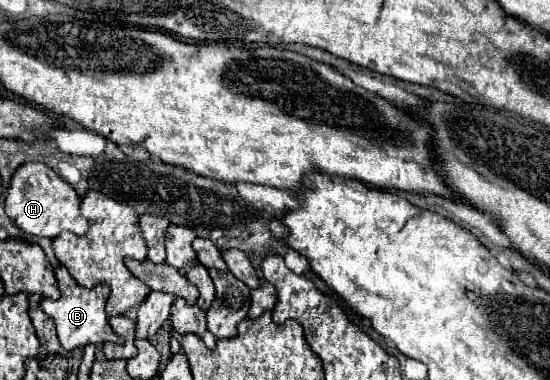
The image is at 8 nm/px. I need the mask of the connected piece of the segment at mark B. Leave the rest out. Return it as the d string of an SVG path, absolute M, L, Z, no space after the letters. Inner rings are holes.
M57 268L55 270L57 282L59 282L59 292L61 298L59 300L51 300L51 298L43 298L41 300L41 310L55 322L57 328L57 338L61 342L61 346L71 352L73 348L83 348L87 344L103 344L103 342L119 342L117 334L113 332L111 336L111 326L109 326L109 318L105 314L105 304L109 298L109 288L105 286L95 286L95 288L81 288L77 286L77 282L73 282L73 278L69 276L67 268Z

